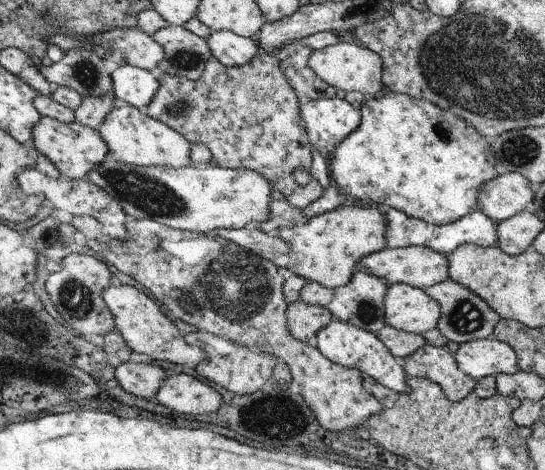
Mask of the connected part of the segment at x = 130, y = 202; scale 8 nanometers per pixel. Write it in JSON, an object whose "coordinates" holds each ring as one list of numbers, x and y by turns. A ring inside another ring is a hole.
{"coordinates":[[110,152,86,177,104,189,124,213,138,220,153,220,178,230,211,235,218,229,241,229,270,219,272,185,257,171,214,165,140,167,116,161]]}

